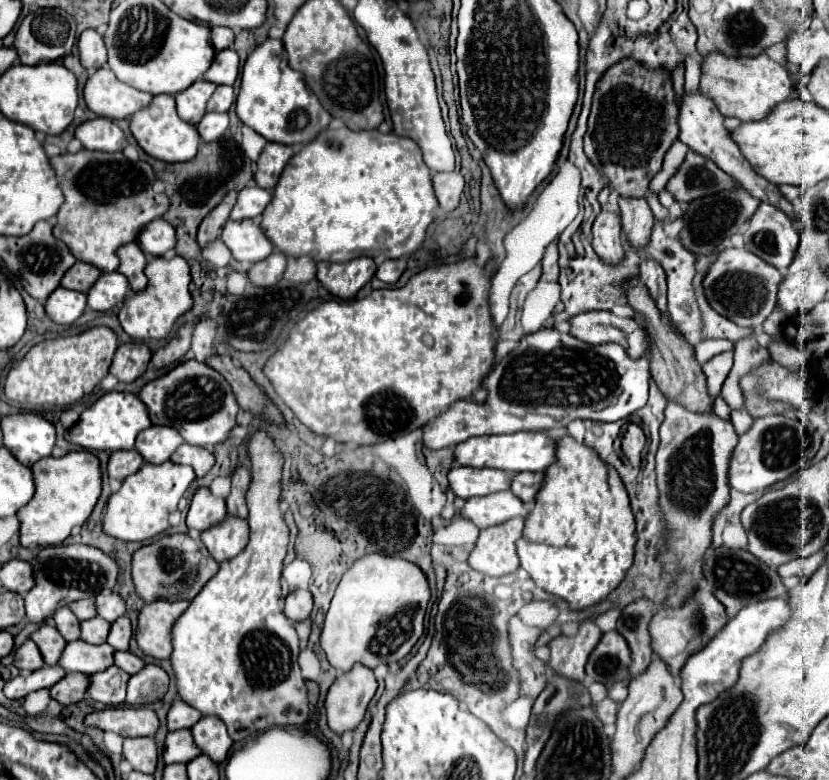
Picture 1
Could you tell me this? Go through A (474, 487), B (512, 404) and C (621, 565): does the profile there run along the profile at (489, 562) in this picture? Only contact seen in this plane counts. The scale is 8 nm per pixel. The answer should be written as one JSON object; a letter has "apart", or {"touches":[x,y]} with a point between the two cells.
{"A":"apart","B":"apart","C":{"touches":[517,540]}}

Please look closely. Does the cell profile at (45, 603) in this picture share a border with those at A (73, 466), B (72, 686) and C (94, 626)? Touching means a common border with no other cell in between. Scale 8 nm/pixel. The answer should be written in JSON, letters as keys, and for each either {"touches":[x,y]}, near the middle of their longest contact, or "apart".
{"A":{"touches":[50,545]},"B":"apart","C":"apart"}

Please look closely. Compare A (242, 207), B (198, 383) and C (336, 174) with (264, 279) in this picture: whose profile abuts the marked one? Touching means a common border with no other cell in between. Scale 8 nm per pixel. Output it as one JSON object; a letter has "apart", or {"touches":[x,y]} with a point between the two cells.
{"A":"apart","B":"apart","C":{"touches":[282,253]}}

